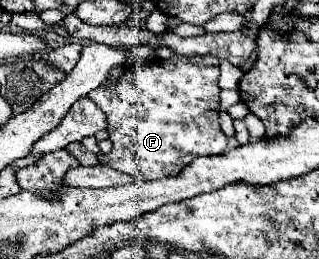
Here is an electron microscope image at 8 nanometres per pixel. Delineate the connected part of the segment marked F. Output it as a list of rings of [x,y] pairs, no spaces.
[[[171,56],[167,60],[155,58],[141,64],[131,64],[125,68],[121,78],[113,84],[103,84],[87,96],[105,112],[109,126],[109,138],[113,142],[111,154],[99,154],[99,162],[107,164],[125,174],[157,180],[165,176],[175,176],[191,164],[197,156],[213,156],[227,150],[227,136],[219,128],[219,60],[215,56]]]

